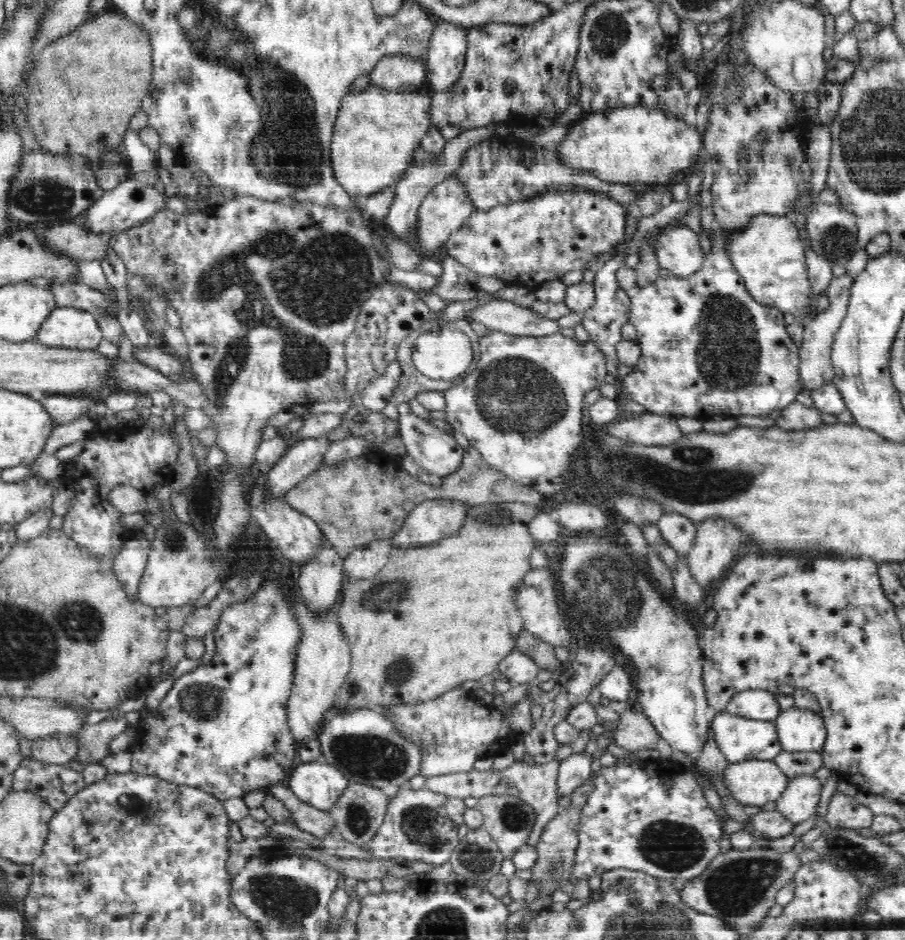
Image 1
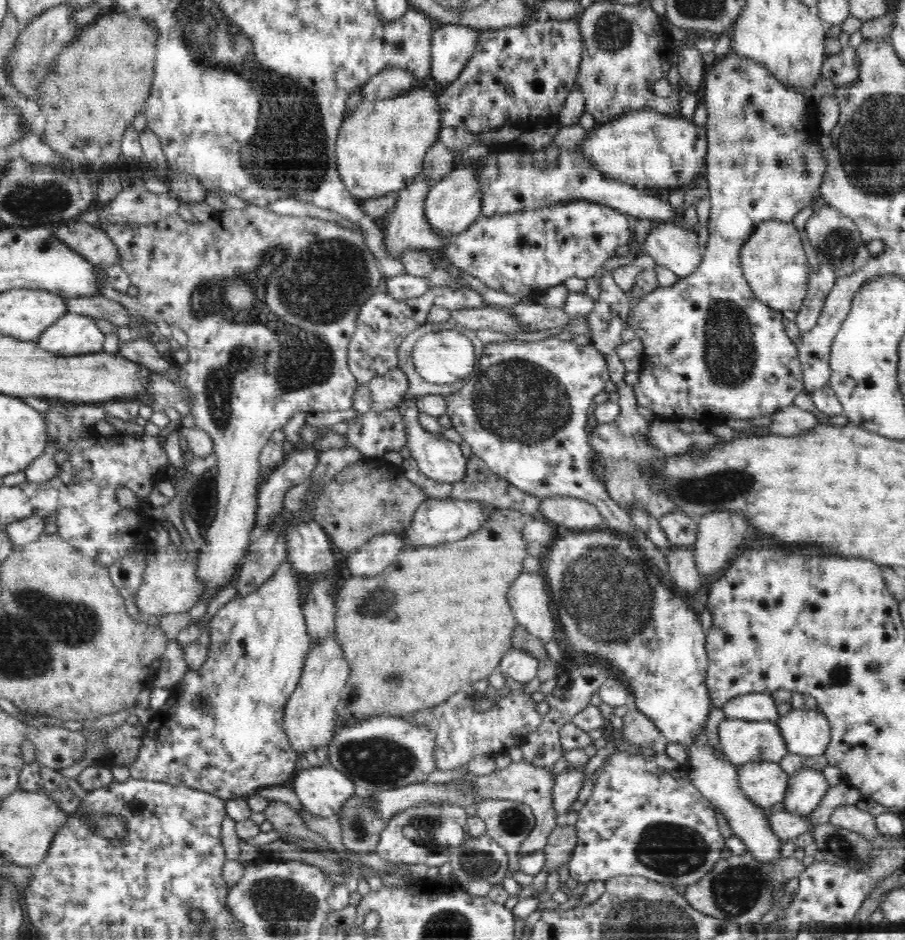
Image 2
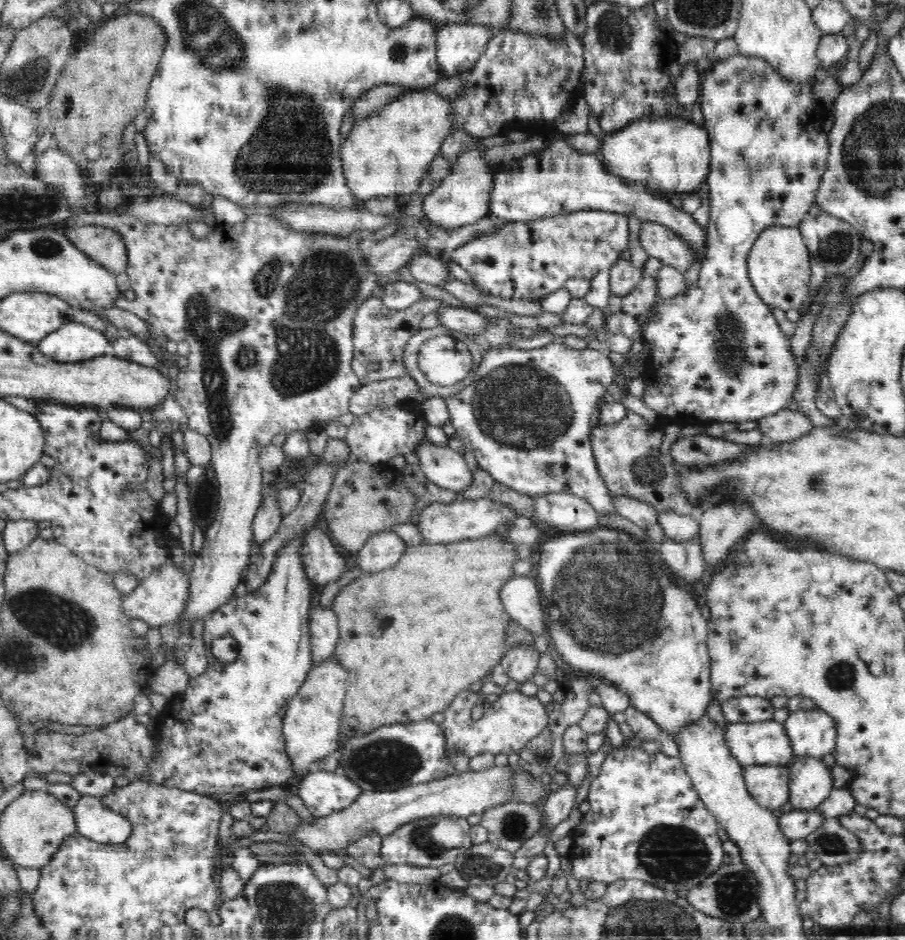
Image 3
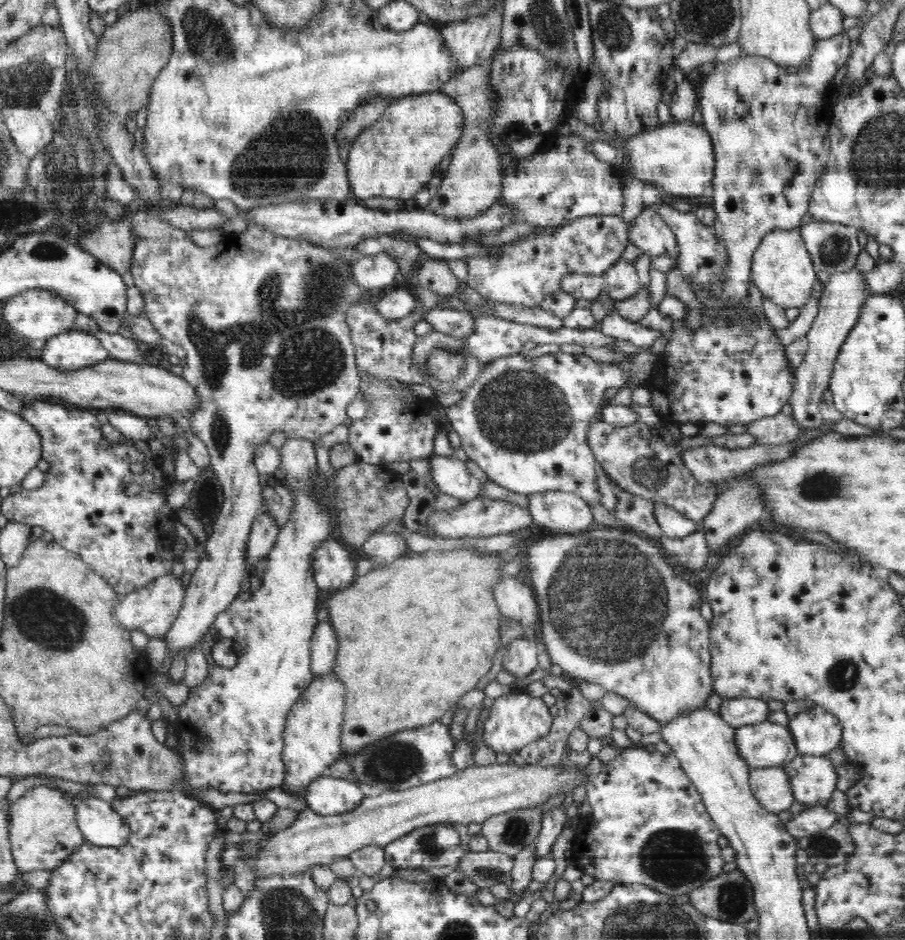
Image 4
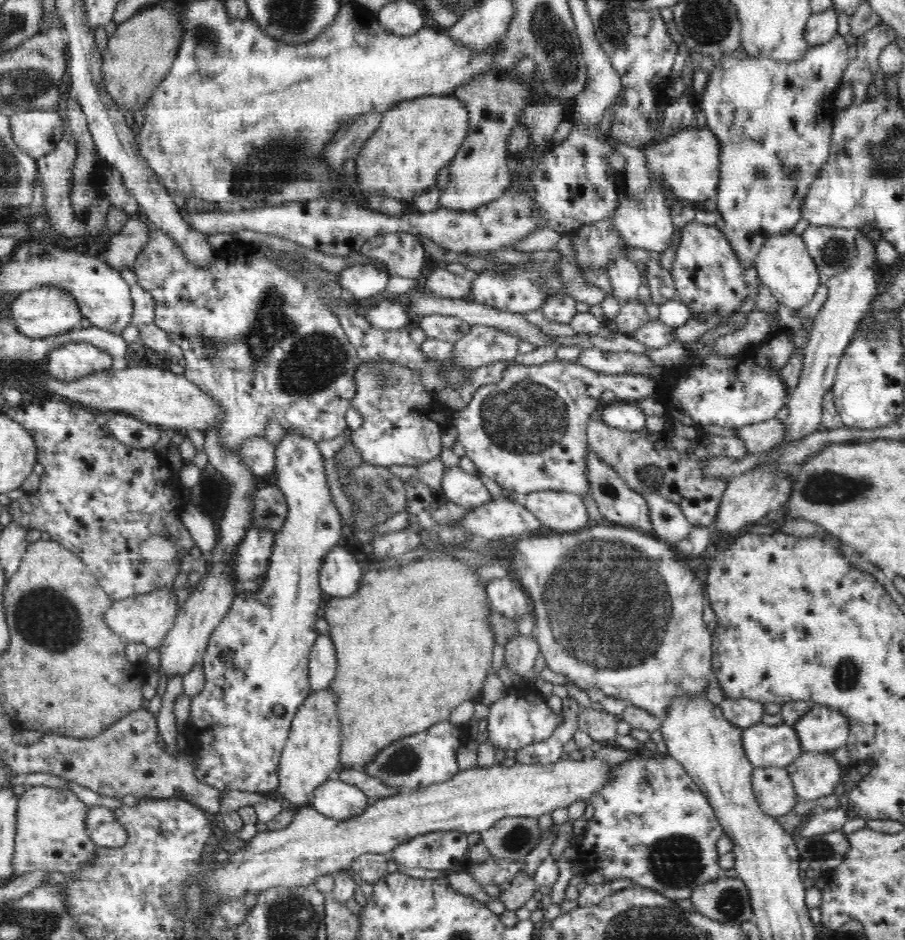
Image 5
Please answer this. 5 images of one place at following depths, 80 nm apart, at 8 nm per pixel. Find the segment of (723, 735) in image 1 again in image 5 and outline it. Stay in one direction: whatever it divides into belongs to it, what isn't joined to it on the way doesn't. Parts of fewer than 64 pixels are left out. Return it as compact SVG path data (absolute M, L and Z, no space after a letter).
M760 722L743 730L745 755L755 767L785 767L796 761L803 752L796 728L786 722L774 726Z

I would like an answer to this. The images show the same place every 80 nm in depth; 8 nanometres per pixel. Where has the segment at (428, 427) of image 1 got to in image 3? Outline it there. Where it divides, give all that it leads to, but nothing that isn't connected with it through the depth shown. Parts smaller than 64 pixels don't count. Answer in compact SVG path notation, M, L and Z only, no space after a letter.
M429 442L428 445L418 448L416 456L428 480L442 488L461 494L473 484L473 476L463 454L448 445Z

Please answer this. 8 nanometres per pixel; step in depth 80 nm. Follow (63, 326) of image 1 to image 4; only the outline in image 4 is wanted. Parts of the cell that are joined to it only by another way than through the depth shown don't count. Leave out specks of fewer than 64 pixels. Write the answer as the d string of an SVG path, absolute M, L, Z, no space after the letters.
M77 328L45 339L42 360L52 369L62 372L90 368L109 358L109 352L92 332Z

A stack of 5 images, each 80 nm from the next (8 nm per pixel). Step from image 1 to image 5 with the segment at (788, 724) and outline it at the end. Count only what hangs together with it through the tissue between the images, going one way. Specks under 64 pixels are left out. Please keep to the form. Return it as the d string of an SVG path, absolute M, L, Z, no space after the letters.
M815 703L793 726L801 738L802 751L826 753L848 745L849 719L840 710Z

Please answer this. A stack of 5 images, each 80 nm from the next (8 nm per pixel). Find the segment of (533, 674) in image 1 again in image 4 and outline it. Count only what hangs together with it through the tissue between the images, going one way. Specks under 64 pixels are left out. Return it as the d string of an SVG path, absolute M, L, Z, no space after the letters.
M522 638L505 646L503 668L516 677L527 677L538 668L537 642Z

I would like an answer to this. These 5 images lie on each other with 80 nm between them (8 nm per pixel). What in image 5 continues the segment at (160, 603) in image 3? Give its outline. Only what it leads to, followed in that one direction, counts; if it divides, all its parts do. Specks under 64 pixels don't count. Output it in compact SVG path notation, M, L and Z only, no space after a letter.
M156 590L156 593L142 594L114 602L111 608L105 611L104 625L108 627L123 642L128 644L145 644L148 649L159 648L164 638L175 624L179 607L175 594L168 590Z

